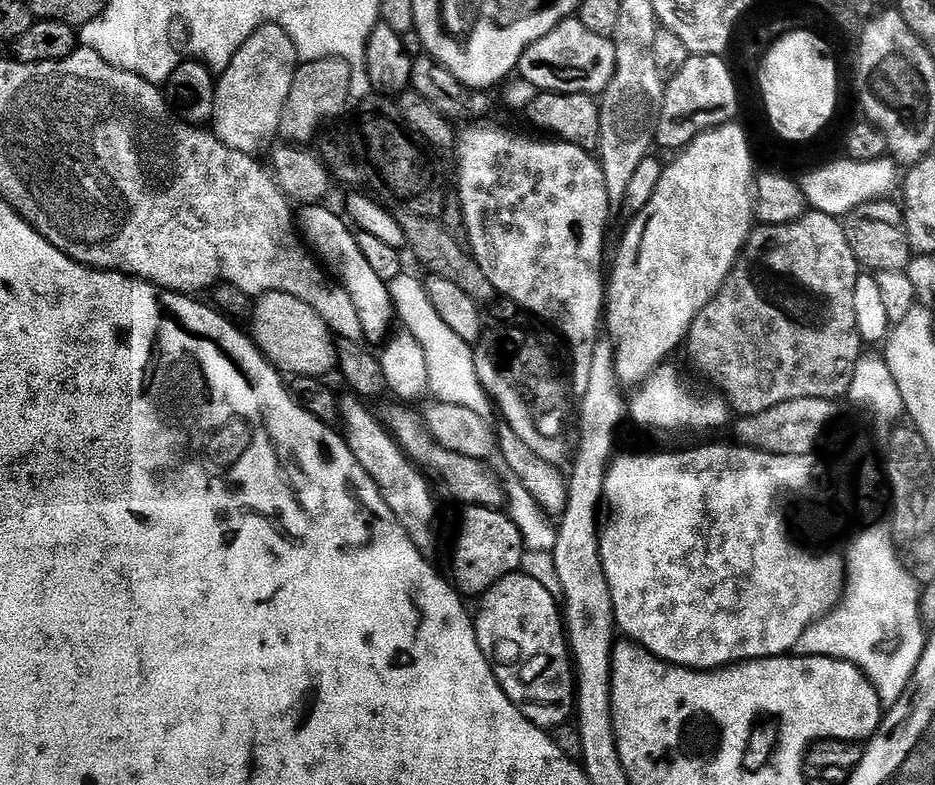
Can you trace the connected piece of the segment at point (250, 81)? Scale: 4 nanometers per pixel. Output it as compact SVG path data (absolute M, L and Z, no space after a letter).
M263 24L257 28L254 34L250 34L250 38L246 38L238 54L234 54L230 66L226 66L226 70L219 73L214 94L214 114L210 121L211 131L216 133L223 144L234 150L249 154L259 153L259 148L272 135L275 137L279 133L282 110L286 106L286 98L290 98L290 86L294 86L294 74L300 63L294 42L282 26Z

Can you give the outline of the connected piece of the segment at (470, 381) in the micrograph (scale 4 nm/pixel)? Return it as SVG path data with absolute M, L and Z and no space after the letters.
M408 270L401 272L404 280L394 278L388 284L388 293L392 299L392 307L398 320L402 323L402 328L408 331L418 340L422 346L423 353L426 354L426 365L429 371L429 393L437 401L442 403L452 403L454 406L466 407L467 410L474 411L475 414L484 420L491 421L492 412L494 416L494 403L492 397L485 392L482 382L478 378L478 370L476 369L476 358L474 355L473 345L462 342L462 338L458 338L458 334L454 334L454 330L450 330L450 326L446 326L446 322L442 322L438 310L434 310L434 302L430 302L428 290L422 280L418 280L415 275Z

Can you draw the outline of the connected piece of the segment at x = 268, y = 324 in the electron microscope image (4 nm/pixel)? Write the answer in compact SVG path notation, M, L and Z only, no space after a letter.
M267 292L255 304L256 313L252 316L250 332L256 341L256 347L264 353L264 357L277 372L288 378L328 378L331 372L337 371L337 337L328 329L322 314L318 314L314 306L302 302L302 298L294 298L294 294L281 292Z

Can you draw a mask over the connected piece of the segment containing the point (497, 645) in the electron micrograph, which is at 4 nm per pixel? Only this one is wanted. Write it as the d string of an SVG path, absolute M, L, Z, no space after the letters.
M520 572L498 582L483 596L479 604L480 613L477 611L474 616L478 646L482 646L486 658L492 664L492 673L498 678L510 702L523 712L531 724L537 724L545 730L563 728L574 716L576 682L561 605L541 583Z

